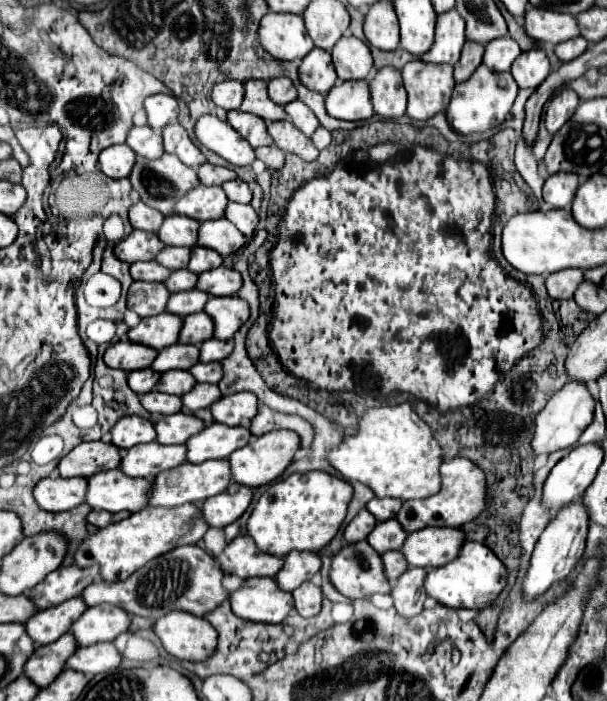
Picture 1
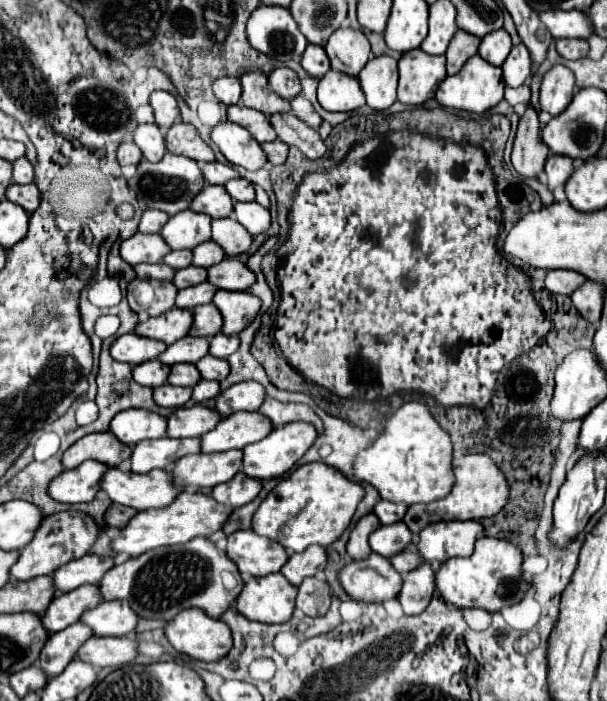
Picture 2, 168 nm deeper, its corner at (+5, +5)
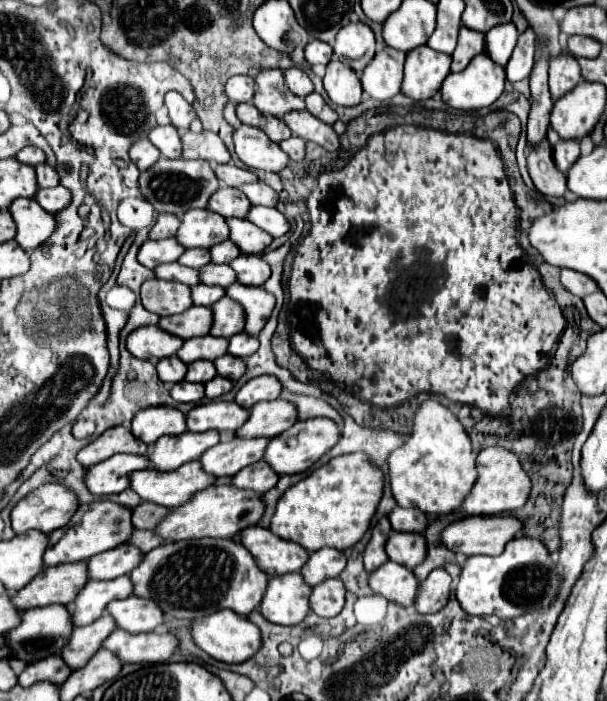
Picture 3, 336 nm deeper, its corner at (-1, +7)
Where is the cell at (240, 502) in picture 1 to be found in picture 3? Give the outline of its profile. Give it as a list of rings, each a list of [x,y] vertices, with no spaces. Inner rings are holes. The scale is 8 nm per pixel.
[[[256,461],[254,465],[238,471],[232,477],[232,485],[238,489],[250,489],[258,495],[264,495],[268,489],[272,489],[278,483],[278,479],[280,477],[272,469],[268,469],[268,463]]]

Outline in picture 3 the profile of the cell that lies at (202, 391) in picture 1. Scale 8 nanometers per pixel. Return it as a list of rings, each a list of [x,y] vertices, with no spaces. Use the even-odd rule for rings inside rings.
[[[216,375],[212,381],[206,383],[206,397],[208,397],[208,399],[216,399],[216,397],[228,393],[230,389],[232,389],[232,381]]]

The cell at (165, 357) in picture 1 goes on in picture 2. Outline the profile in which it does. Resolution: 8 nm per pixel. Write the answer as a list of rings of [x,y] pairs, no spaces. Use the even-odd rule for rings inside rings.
[[[184,337],[172,345],[158,357],[166,365],[176,365],[176,363],[198,363],[202,357],[208,355],[208,339],[206,337]]]

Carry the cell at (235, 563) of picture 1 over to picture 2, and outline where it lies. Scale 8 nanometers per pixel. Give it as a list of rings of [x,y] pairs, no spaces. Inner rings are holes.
[[[234,531],[228,535],[228,557],[238,565],[242,573],[262,577],[278,573],[288,561],[286,549],[276,541],[258,537],[254,531]]]

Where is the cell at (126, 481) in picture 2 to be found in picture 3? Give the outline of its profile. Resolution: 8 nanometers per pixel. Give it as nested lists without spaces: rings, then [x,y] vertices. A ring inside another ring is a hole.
[[[196,461],[184,463],[176,471],[134,471],[128,479],[130,489],[138,493],[140,499],[168,509],[186,503],[196,491],[214,483],[212,475],[204,475],[204,471],[200,471],[200,463]]]

